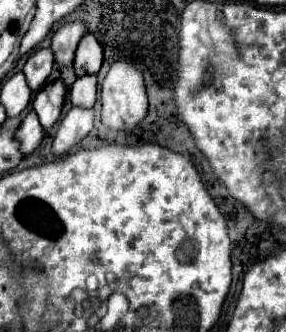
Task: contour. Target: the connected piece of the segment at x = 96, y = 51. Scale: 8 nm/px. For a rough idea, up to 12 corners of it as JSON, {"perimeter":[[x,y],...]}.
{"perimeter":[[84,34],[76,50],[76,74],[98,74],[102,46]]}

